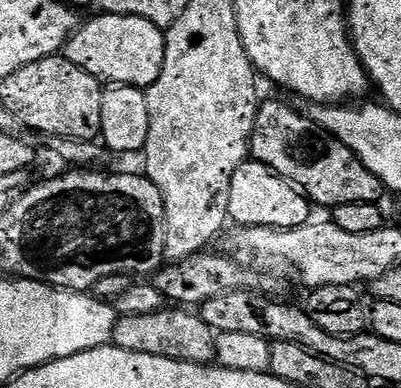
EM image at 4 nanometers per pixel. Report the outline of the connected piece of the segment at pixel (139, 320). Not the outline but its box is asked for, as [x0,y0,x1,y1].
[111,307,216,365]

